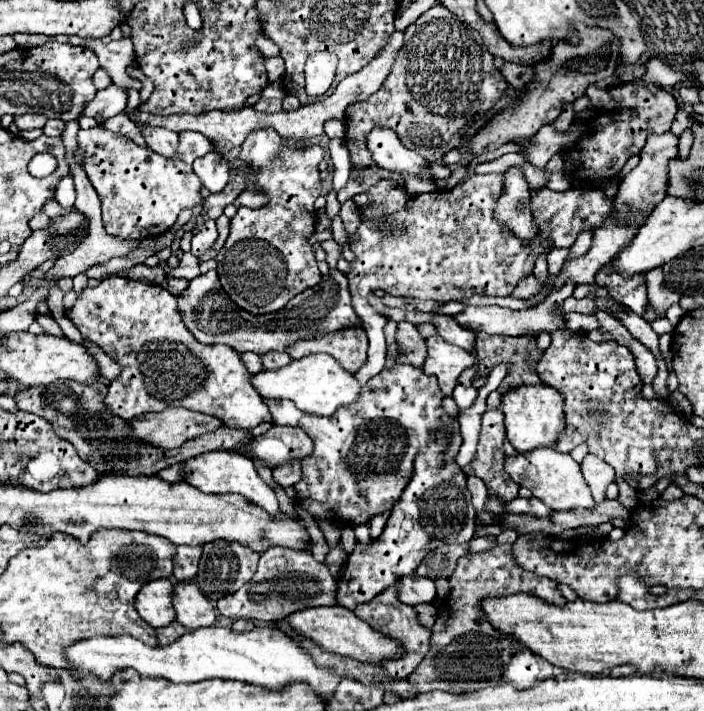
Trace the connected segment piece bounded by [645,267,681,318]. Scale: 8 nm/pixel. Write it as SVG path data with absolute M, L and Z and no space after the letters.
M661 267L649 270L645 274L645 282L647 282L647 292L649 292L649 304L655 308L655 312L659 314L659 318L663 318L667 314L669 306L677 304L681 296L677 292L671 292L671 290L665 288Z

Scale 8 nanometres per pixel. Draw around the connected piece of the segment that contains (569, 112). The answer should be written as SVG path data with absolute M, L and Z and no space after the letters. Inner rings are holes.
M565 104L563 106L563 112L559 116L559 118L552 123L552 126L559 131L566 131L573 123L573 119L574 119L573 105Z

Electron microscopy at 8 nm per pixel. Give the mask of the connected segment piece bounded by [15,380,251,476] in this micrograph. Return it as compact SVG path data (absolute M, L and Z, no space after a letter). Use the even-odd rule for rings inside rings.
M59 380L57 384L49 384L43 388L23 388L17 392L15 402L19 410L33 412L45 418L47 422L51 422L55 432L61 438L69 440L77 448L79 456L85 462L95 464L93 468L105 476L153 476L159 470L167 468L169 464L185 462L209 450L233 450L237 444L241 444L245 438L251 436L249 430L221 426L217 432L209 432L199 438L187 440L181 448L173 448L173 450L157 448L149 442L135 438L131 424L115 416L105 406L105 396L107 396L107 386L101 380L91 384L79 384L75 380Z

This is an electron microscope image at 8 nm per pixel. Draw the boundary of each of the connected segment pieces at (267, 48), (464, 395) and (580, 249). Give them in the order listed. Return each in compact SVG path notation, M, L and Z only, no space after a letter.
M259 34L259 36L255 38L255 46L259 48L259 52L261 52L263 56L277 56L277 54L279 54L277 44L271 44L271 40L267 40L263 34Z
M477 364L471 366L471 368L467 368L467 372L463 372L459 376L459 384L453 390L453 400L457 402L459 410L471 408L473 402L475 402L475 398L477 398L477 390L471 386L471 376L475 376L475 368L477 368Z
M583 230L583 232L577 236L575 244L571 246L569 258L571 258L571 256L579 256L579 254L587 252L587 248L589 248L589 244L591 244L591 236L593 236L593 230Z

